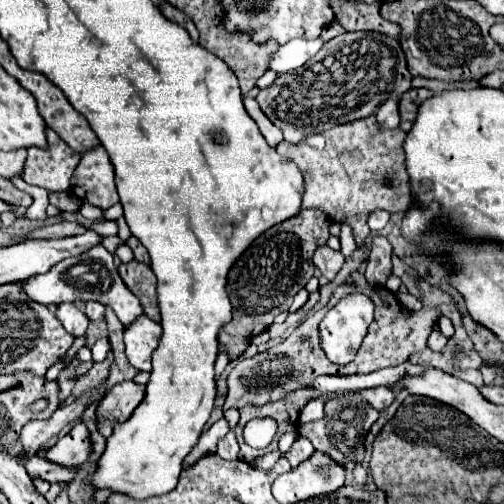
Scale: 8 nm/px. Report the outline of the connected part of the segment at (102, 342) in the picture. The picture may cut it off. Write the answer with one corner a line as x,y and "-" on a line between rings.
98,338
98,340
94,342
94,346
92,346
92,358
94,358
94,362
102,362
102,360
106,358
108,350
110,350
108,338

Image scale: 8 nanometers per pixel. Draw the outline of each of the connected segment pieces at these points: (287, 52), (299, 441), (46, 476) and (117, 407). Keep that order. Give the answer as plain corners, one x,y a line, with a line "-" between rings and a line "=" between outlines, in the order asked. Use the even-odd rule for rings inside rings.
294,38
276,50
276,54
268,64
268,70
280,74
302,68
302,64
306,64
322,48
322,44
324,44
322,38
314,38
314,40
=
300,436
300,438
296,438
296,442
292,444
292,448
286,452
286,460
288,460
292,466
298,466
300,462
308,460
312,452
314,452
312,442
310,442
308,438
=
32,456
28,460
26,472
28,472
30,478
40,478
40,480
46,480
50,484
54,484
54,482
58,482
58,484
60,482
70,482
74,478
74,474
76,474
76,470
52,464
48,460
42,460
40,456
=
120,382
120,384
112,386
96,408
98,432
104,438
108,438
116,424
130,418
134,408
142,402
142,396
144,396
144,386
140,386
140,384

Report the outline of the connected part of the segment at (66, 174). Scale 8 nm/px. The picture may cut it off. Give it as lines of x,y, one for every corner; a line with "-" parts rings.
50,128
46,130
46,136
46,150
28,148
28,160
22,178
24,182
46,188
48,192
66,192
70,188
72,172
80,162
80,154
68,144
62,144
62,138
58,138

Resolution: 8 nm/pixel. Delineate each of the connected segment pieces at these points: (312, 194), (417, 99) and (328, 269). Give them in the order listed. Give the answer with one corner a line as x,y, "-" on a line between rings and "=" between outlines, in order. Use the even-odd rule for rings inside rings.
368,116
364,120
354,120
350,124
326,130
314,138
322,138
322,144
310,146
308,142
282,142
276,146
276,150
294,160
304,174
306,192
302,198
302,208
320,208
330,220
352,226
354,238
358,246
362,246
364,238
370,234
366,224
370,212
380,209
390,214
404,213
412,200
404,162
406,154
402,148
406,132
402,128
380,128
376,116
-
386,176
392,176
390,186
384,180
=
412,88
412,90
404,92
404,94
402,94
402,100
400,100
400,116
402,116
402,120
414,122
420,104
422,104
426,98
430,98
430,96
434,96
434,94
432,94
428,88
418,88
418,90
=
320,246
320,248
314,252
314,264
316,264
316,268
320,268
320,272
322,272
328,280
334,280
336,274
340,272
342,264
344,264
344,256
342,256
342,252
334,252
334,250
328,248
328,246

